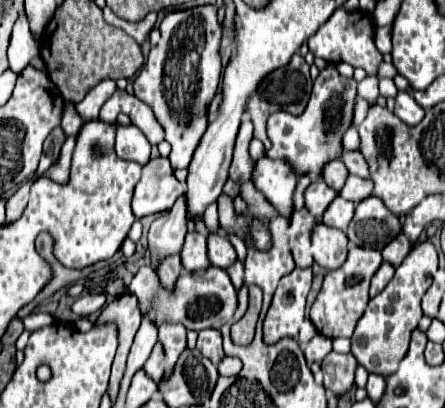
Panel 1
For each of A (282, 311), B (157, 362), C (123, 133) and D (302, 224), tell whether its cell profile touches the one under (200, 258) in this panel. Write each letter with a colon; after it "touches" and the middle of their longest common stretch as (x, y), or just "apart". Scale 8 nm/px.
A: apart
B: apart
C: apart
D: apart

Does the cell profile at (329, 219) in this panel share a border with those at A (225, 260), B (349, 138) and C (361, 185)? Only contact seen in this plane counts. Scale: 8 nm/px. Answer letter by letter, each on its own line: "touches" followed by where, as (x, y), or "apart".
A: apart
B: apart
C: touches (346, 198)

